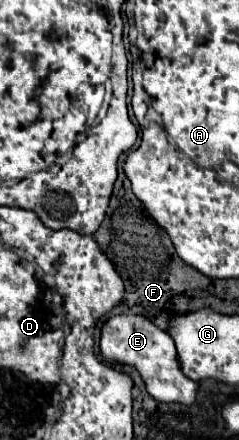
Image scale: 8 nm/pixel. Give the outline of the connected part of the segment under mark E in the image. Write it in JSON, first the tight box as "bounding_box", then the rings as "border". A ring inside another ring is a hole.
{"bounding_box":[101,314,199,406],"border":[[[117,314],[109,318],[101,328],[101,356],[105,362],[133,366],[147,388],[147,394],[153,396],[159,404],[183,404],[183,406],[195,406],[197,404],[197,390],[199,386],[183,376],[177,364],[177,350],[167,336],[153,320],[141,314]]]}

